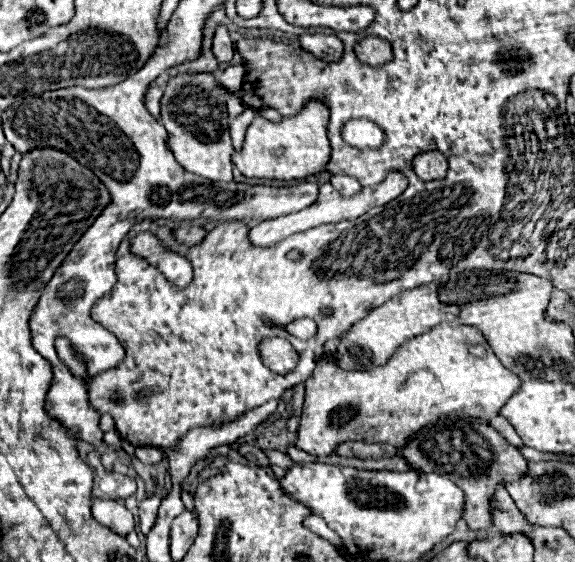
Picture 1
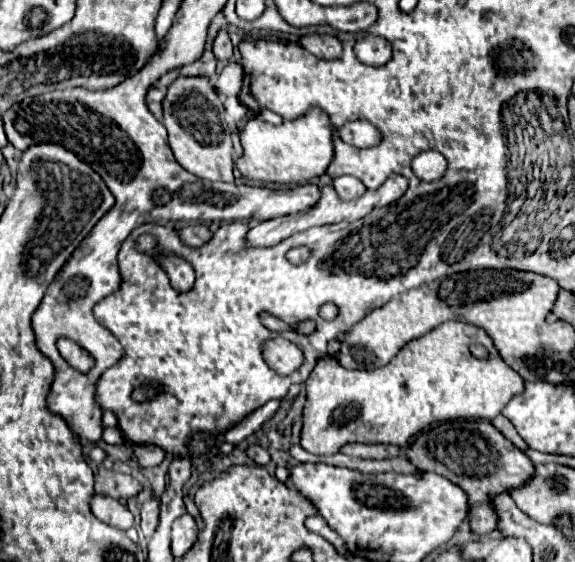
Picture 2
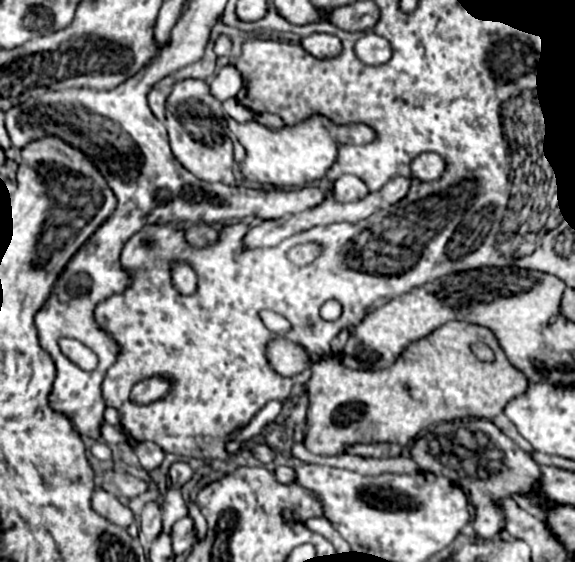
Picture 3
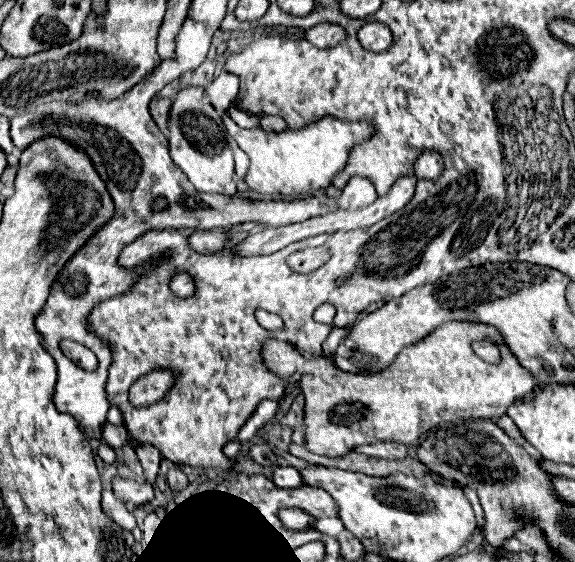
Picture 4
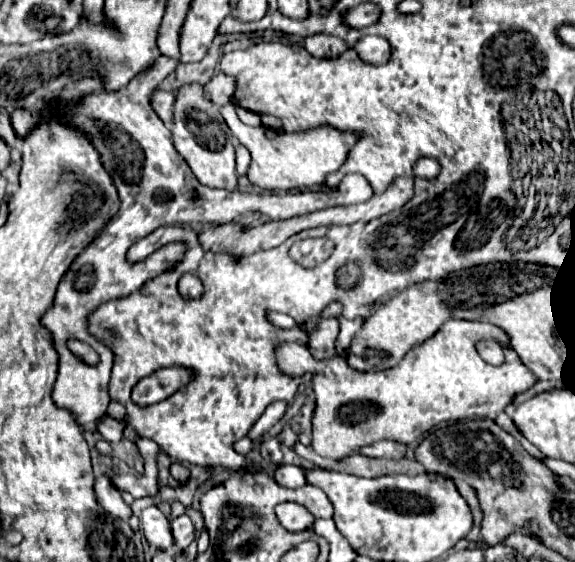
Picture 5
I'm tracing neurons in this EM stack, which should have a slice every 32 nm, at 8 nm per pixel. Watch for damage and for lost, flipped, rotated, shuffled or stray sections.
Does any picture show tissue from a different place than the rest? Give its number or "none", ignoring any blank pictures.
none

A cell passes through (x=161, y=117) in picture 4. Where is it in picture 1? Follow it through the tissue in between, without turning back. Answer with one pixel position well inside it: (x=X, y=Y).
(x=153, y=98)

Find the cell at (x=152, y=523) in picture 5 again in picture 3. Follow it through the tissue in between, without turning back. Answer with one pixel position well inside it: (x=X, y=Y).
(x=151, y=526)

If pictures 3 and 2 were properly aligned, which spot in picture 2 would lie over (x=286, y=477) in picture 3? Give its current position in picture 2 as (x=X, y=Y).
(x=286, y=477)

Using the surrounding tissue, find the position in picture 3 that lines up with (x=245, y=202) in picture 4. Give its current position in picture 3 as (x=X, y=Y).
(x=245, y=194)

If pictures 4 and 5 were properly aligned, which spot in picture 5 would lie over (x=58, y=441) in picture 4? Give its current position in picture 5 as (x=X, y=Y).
(x=51, y=437)

